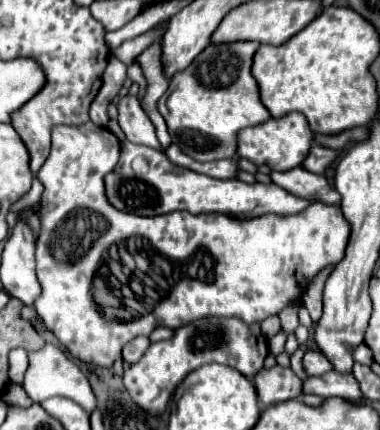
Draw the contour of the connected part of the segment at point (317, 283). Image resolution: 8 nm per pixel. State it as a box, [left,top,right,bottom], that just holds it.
[301,265,335,323]

